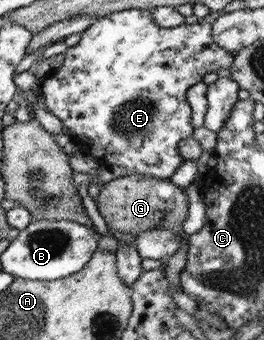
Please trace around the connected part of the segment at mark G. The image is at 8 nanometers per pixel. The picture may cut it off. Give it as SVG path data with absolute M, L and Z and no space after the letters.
M140 174L120 176L104 182L94 201L108 229L137 235L146 230L164 228L173 234L184 235L179 227L186 215L186 194L184 188L174 185L167 178Z

